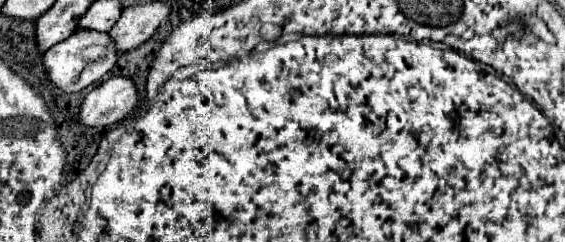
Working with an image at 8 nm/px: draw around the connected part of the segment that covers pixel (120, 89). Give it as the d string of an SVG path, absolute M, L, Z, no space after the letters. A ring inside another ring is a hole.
M112 76L84 98L78 122L82 126L112 126L132 112L136 100L138 90L134 80Z

